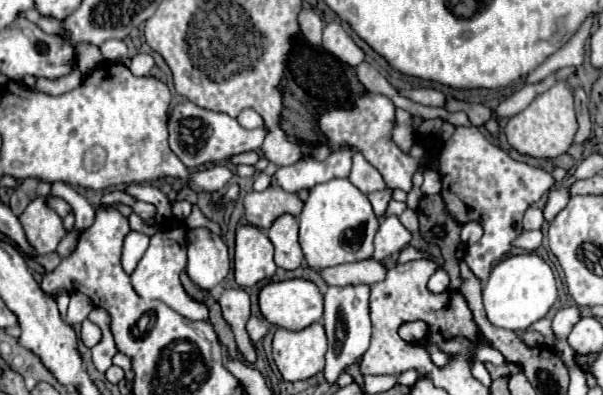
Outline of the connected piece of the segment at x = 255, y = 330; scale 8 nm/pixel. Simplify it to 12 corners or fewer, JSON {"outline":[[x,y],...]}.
{"outline":[[251,317],[247,331],[251,339],[263,341],[269,325],[257,317]]}

